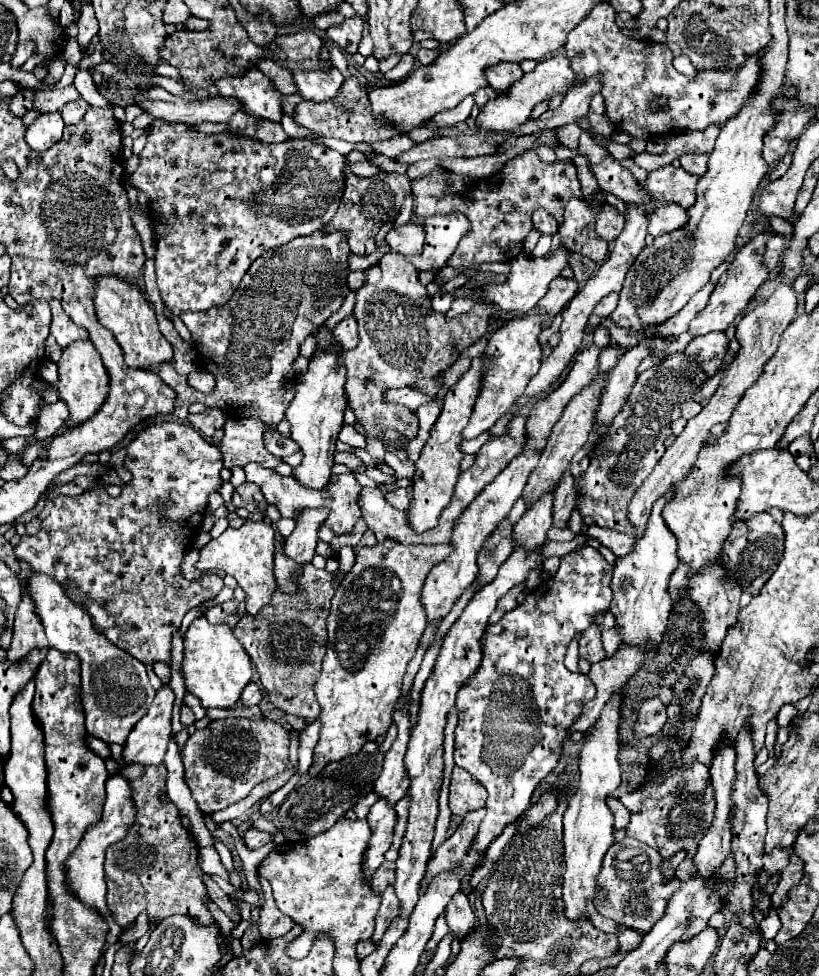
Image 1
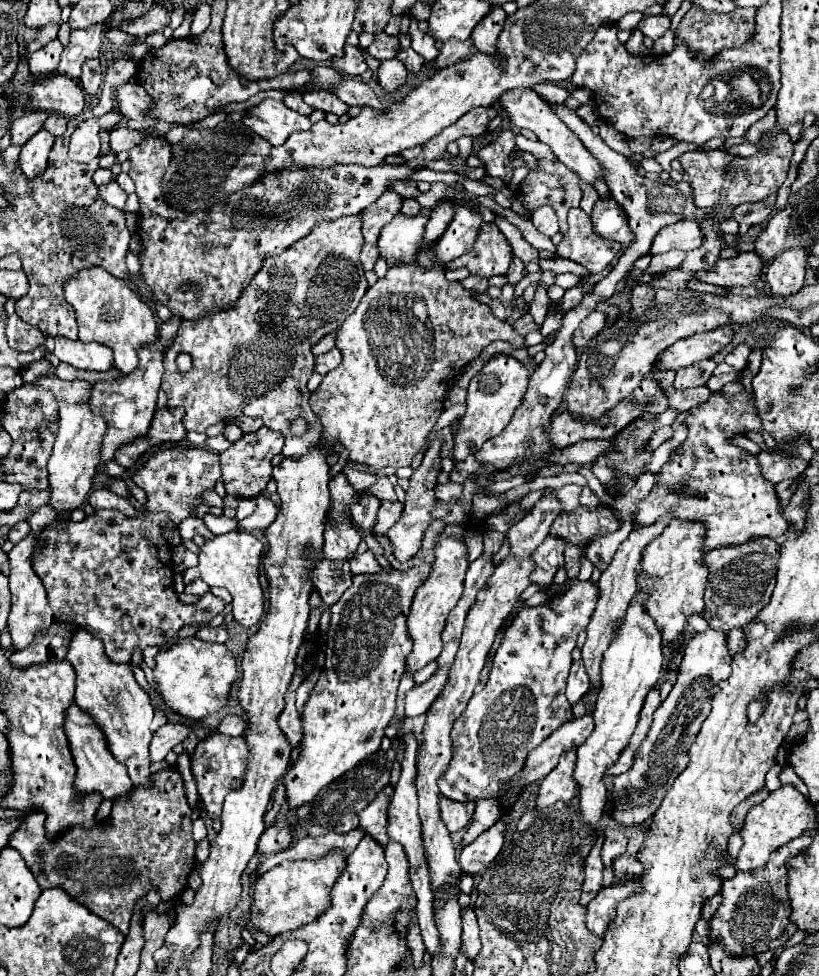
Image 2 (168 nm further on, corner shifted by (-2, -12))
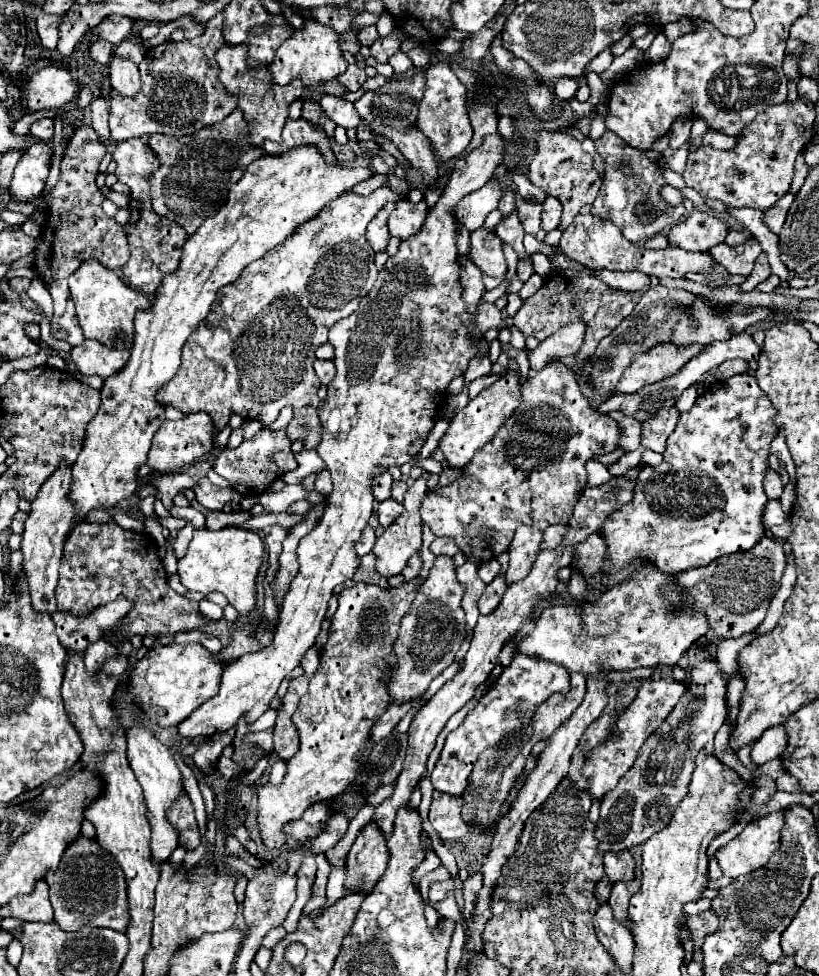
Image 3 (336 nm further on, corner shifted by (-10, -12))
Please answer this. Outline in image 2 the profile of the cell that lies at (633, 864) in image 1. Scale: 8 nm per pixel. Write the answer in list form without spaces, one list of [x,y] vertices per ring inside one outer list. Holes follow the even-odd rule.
[[[625,878],[619,886],[599,890],[597,898],[593,898],[587,904],[587,918],[585,924],[591,934],[603,938],[603,932],[607,930],[607,924],[615,918],[615,908],[621,900],[625,900],[631,894],[631,888],[637,888],[637,878]]]

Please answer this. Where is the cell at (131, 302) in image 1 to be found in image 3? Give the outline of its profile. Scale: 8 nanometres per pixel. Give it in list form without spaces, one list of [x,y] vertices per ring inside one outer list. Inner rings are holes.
[[[95,258],[81,262],[81,266],[69,276],[69,290],[71,290],[71,298],[75,302],[79,324],[83,328],[85,338],[99,340],[101,344],[107,344],[111,348],[131,350],[131,340],[135,334],[133,332],[133,318],[139,310],[151,308],[149,298],[131,290],[129,284],[125,284],[119,278],[117,272],[105,268]]]

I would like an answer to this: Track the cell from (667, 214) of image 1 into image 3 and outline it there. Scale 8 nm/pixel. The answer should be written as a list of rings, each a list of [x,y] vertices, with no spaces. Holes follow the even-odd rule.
[[[695,210],[667,232],[667,242],[687,252],[709,252],[725,240],[727,232],[729,228],[717,216]]]

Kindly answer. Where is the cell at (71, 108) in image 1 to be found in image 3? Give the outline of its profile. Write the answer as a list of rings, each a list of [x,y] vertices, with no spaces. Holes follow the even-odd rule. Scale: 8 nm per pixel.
[[[43,118],[43,120],[37,120],[33,126],[31,126],[31,134],[41,138],[41,140],[53,140],[53,128],[55,128],[55,120],[53,118]]]

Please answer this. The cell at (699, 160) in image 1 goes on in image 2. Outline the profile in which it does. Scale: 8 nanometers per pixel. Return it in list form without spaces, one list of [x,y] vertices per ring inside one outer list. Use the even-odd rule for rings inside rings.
[[[775,124],[763,138],[765,152],[759,152],[749,158],[731,156],[725,150],[697,150],[685,152],[679,156],[683,170],[691,178],[693,200],[697,208],[715,208],[715,206],[737,206],[743,202],[759,202],[779,190],[789,172],[789,160],[793,156],[793,142],[789,134]]]

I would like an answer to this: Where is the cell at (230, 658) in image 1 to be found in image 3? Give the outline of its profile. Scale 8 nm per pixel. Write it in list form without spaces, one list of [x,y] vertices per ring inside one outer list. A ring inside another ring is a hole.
[[[155,644],[145,658],[141,658],[129,678],[129,702],[141,704],[153,722],[159,726],[177,726],[205,700],[219,692],[225,664],[201,644]]]

